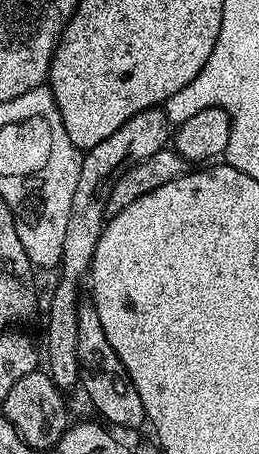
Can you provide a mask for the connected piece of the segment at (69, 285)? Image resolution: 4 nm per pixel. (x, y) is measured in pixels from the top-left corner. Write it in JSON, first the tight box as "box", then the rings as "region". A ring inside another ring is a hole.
{"box":[44,106,172,391],"region":[[[161,106],[149,107],[136,117],[128,117],[112,137],[104,137],[100,145],[89,148],[83,154],[82,168],[80,169],[80,181],[76,185],[76,193],[72,197],[72,209],[68,213],[68,229],[64,229],[64,253],[60,264],[62,271],[62,280],[54,287],[54,296],[50,299],[50,312],[46,315],[46,347],[44,343],[44,359],[48,361],[46,365],[47,372],[51,379],[58,386],[59,390],[68,391],[77,386],[79,382],[79,361],[76,353],[76,340],[78,330],[78,300],[80,292],[78,286],[89,276],[90,266],[96,253],[96,245],[102,236],[102,228],[106,225],[108,218],[106,206],[110,197],[110,188],[113,187],[115,180],[128,167],[135,167],[138,163],[143,163],[145,159],[151,159],[156,153],[160,153],[171,142],[172,124],[167,117],[165,110]]]}

